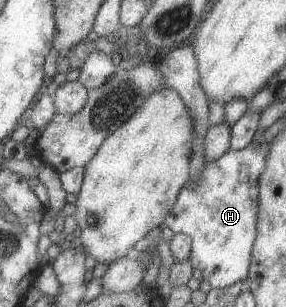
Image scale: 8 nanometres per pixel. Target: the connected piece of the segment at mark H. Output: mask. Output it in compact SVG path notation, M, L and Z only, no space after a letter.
M255 132L253 139L242 150L230 150L228 149L225 154L221 154L217 160L207 162L203 172L199 174L199 178L191 184L191 186L185 186L181 188L179 195L176 197L175 204L170 209L170 212L165 216L163 225L167 226L172 233L185 234L191 242L191 250L189 252L188 260L192 269L197 269L201 272L202 281L207 282L211 289L226 288L232 286L237 282L241 282L248 277L248 267L251 260L252 245L255 239L255 222L257 217L257 176L263 172L263 164L265 164L265 152L267 152L267 142L261 142L263 138L262 132Z

